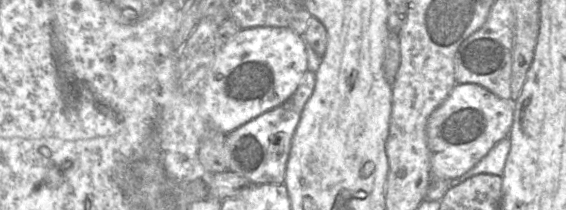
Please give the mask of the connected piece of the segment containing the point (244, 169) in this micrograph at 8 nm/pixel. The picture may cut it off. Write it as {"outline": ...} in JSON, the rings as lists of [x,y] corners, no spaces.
{"outline":[[[306,71],[296,91],[287,101],[226,134],[229,171],[238,173],[252,184],[284,183],[292,139],[315,82],[316,73]]]}

